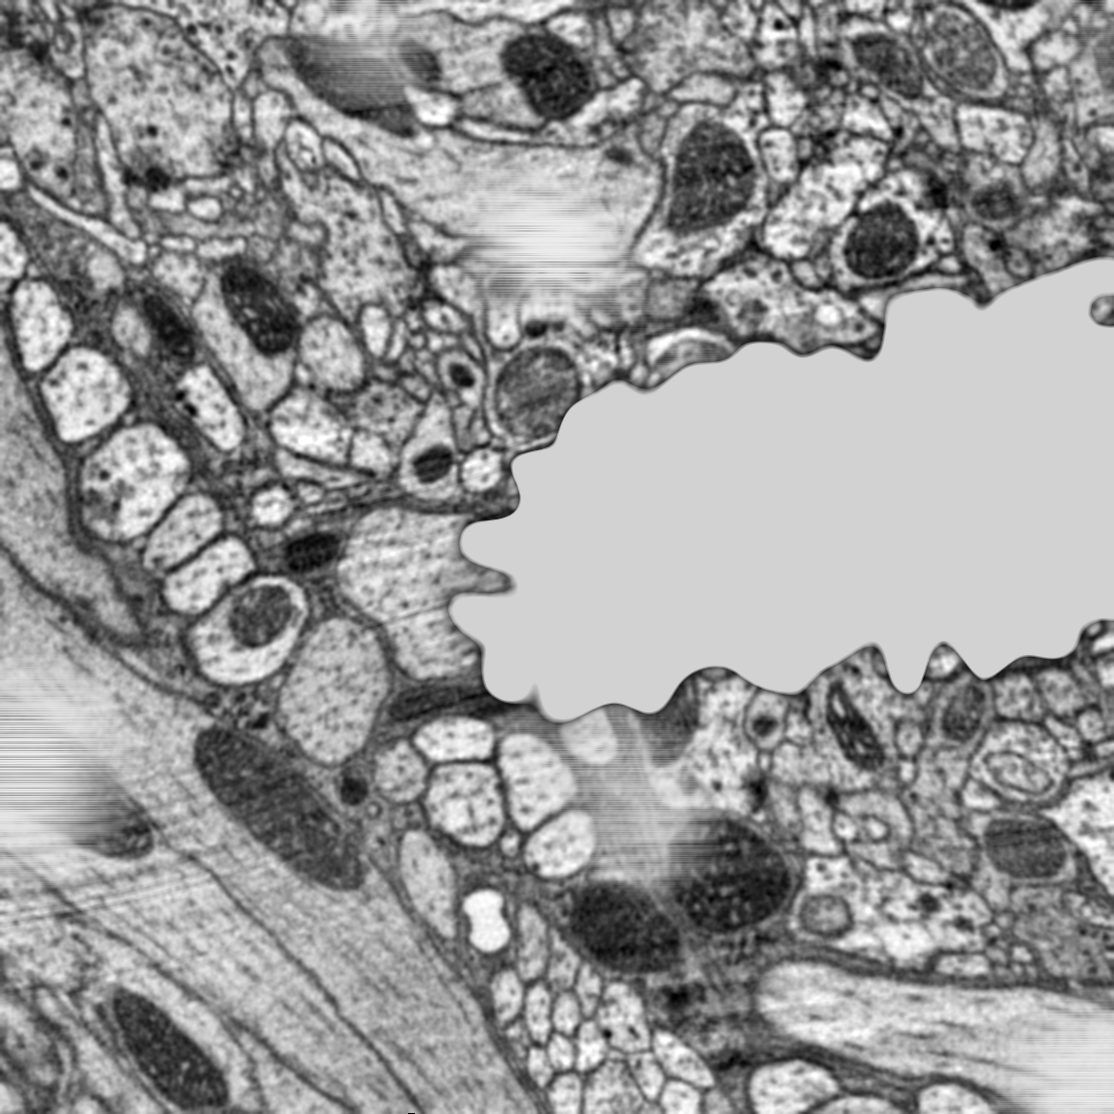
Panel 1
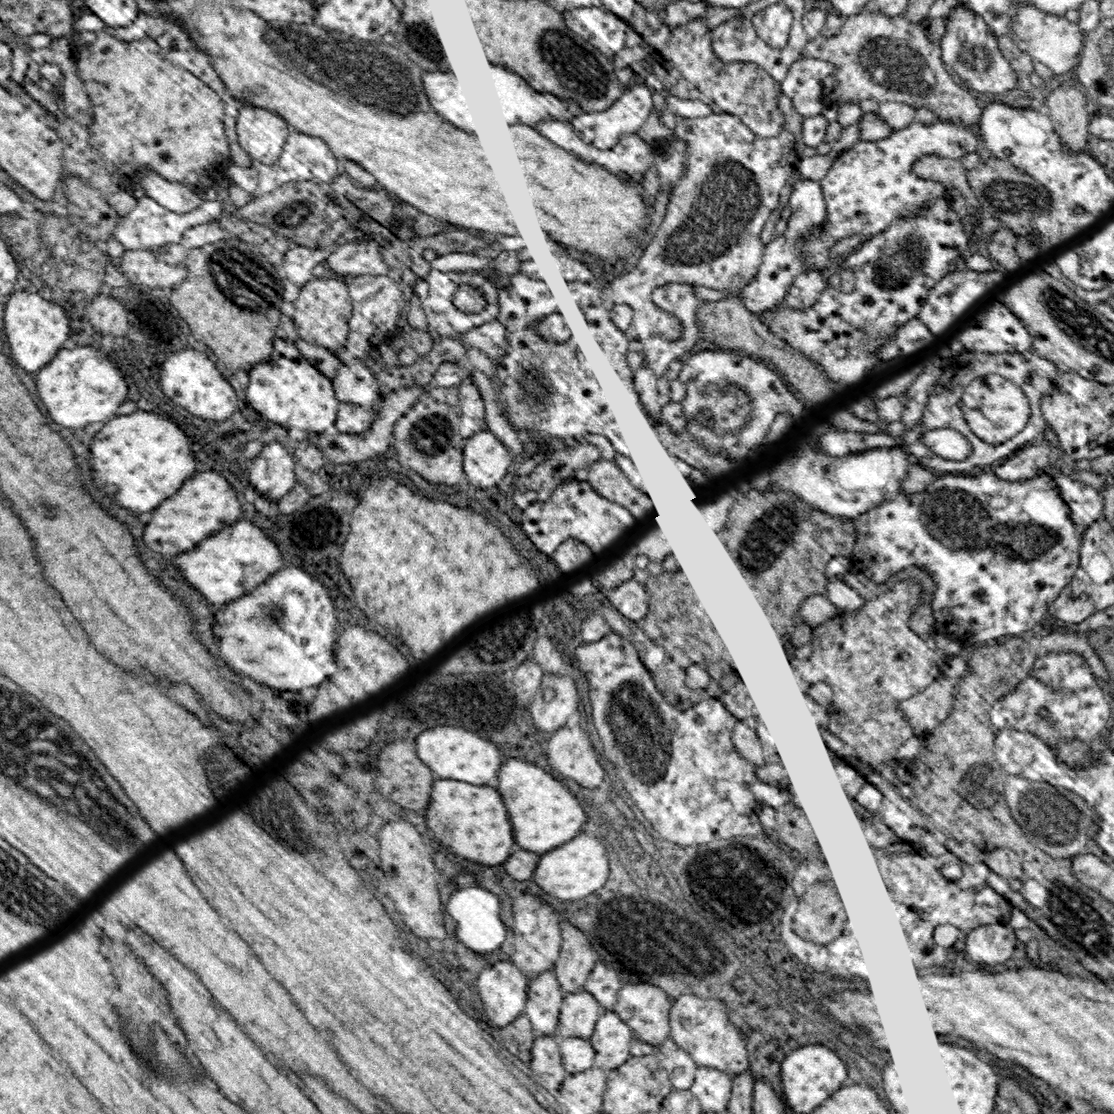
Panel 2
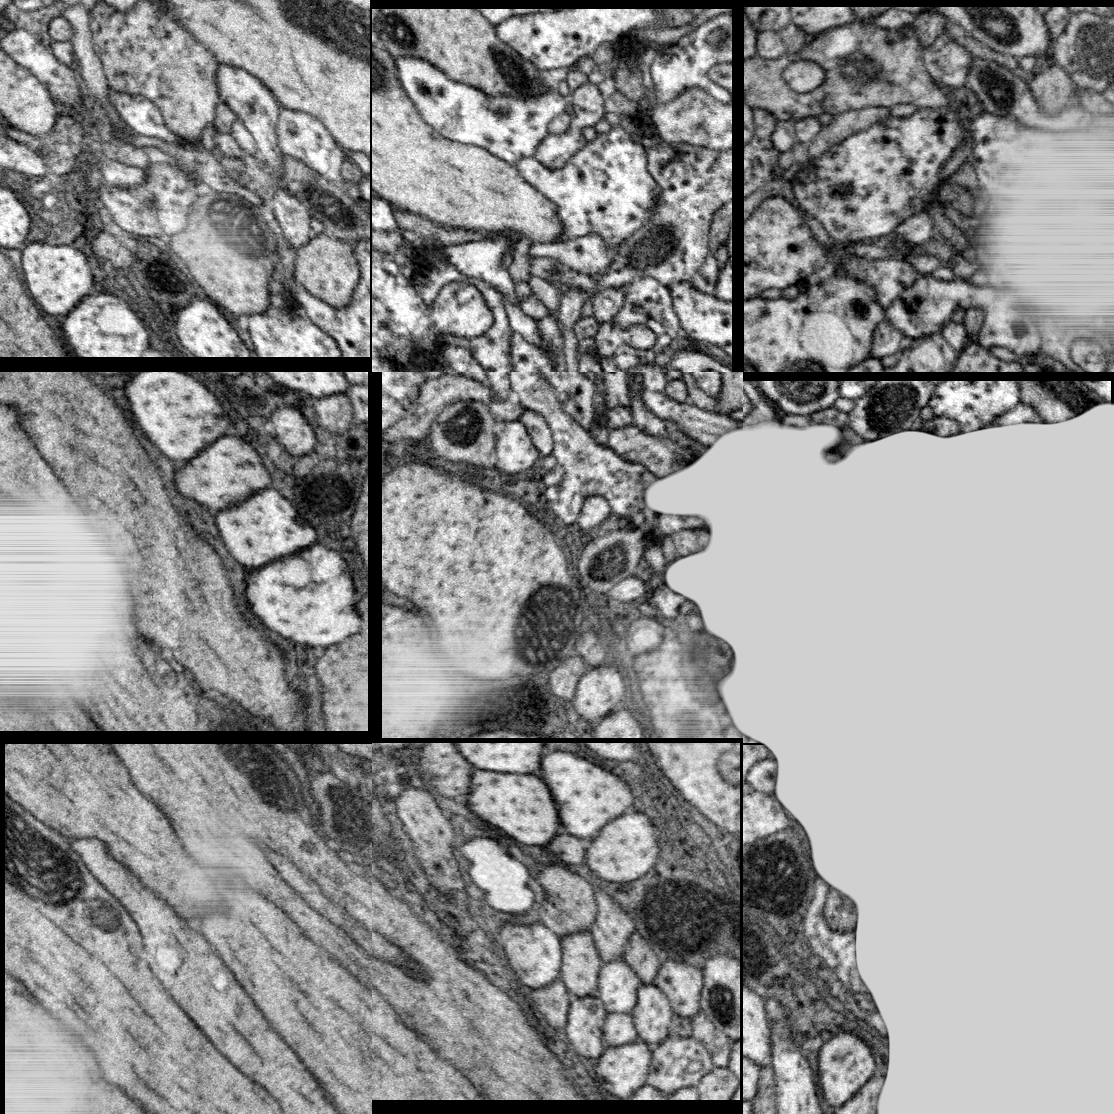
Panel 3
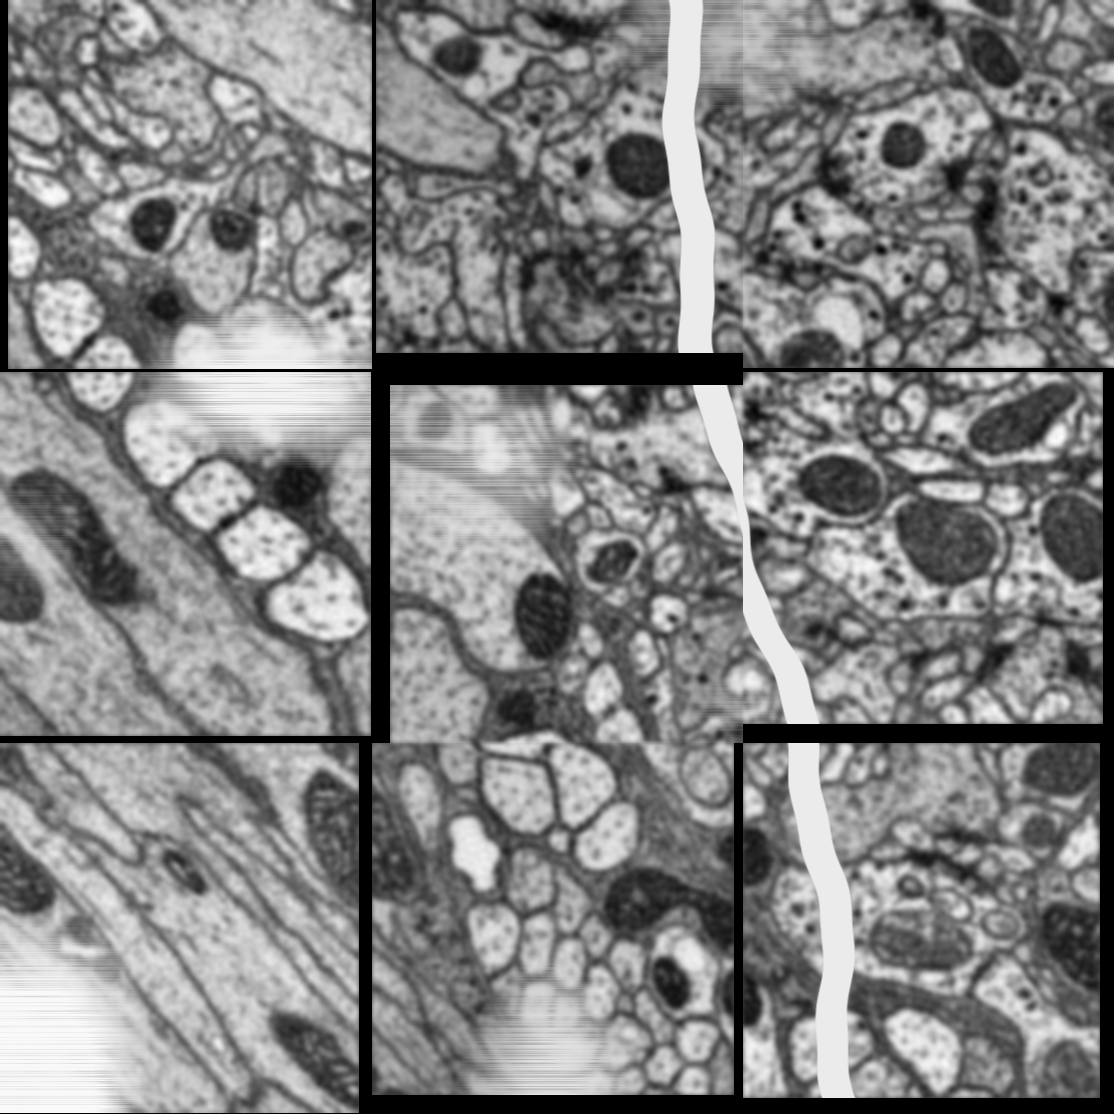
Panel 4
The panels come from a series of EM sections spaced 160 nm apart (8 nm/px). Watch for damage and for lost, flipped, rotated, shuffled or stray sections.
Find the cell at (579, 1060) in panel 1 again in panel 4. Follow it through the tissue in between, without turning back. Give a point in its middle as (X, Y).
(599, 994)

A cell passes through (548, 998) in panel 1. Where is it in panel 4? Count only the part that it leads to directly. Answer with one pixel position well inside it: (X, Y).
(539, 934)

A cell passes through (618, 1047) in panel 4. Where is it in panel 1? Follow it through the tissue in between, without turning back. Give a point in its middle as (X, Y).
(612, 1093)

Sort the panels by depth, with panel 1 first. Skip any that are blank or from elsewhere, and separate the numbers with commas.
1, 2, 3, 4

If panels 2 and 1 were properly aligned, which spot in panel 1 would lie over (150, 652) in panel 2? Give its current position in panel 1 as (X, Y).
(147, 666)

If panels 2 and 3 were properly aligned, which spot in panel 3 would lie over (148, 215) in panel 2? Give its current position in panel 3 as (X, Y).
(152, 174)

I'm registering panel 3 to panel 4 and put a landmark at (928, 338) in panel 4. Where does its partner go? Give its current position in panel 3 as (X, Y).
(918, 362)

